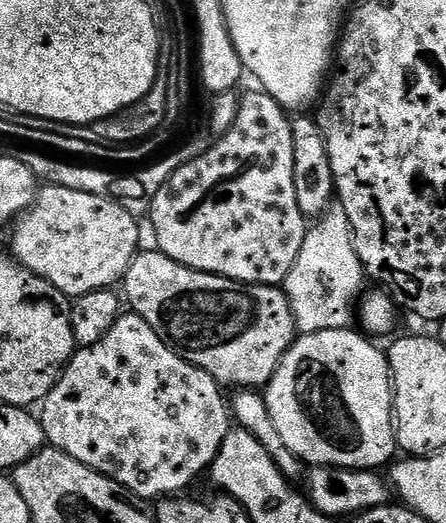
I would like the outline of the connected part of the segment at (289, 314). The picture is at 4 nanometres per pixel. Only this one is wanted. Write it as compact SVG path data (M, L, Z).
M142 250L131 261L123 280L124 298L132 314L143 317L164 343L178 351L191 365L203 369L225 389L261 389L269 384L281 358L298 338L297 318L281 287L231 281L171 261L161 251Z

